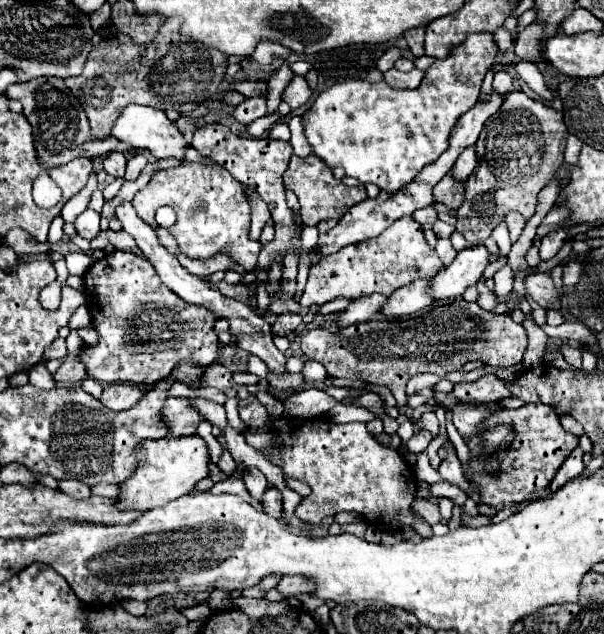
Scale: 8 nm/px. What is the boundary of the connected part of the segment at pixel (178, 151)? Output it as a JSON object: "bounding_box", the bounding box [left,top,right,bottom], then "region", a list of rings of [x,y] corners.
{"bounding_box":[111,103,187,159],"region":[[[129,103],[119,119],[113,123],[111,127],[111,135],[115,139],[119,139],[121,143],[135,147],[135,149],[149,149],[157,159],[165,159],[165,157],[179,157],[183,159],[185,149],[187,149],[187,141],[183,139],[183,135],[179,133],[179,129],[165,117],[165,113],[161,109],[153,109],[153,107],[145,107],[145,105],[137,105],[137,103]]]}

